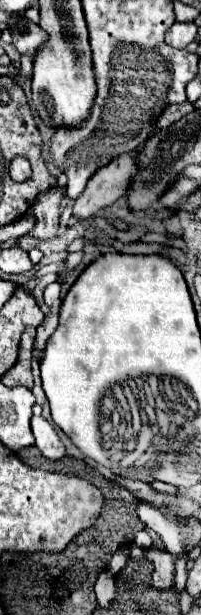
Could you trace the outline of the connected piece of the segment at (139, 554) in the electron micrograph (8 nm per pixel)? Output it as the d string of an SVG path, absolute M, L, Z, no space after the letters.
M137 545L131 547L129 553L133 559L149 559L153 563L153 587L155 589L169 589L171 585L171 575L175 573L175 561L179 557L167 553L167 551L159 551L159 549L141 549Z

